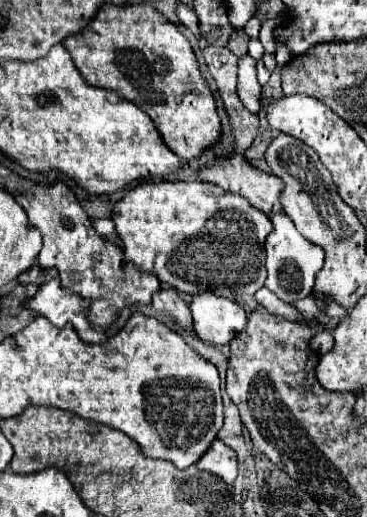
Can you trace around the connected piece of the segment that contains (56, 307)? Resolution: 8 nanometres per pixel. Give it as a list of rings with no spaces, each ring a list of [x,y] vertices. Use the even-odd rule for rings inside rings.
[[[50,279],[42,283],[38,293],[24,301],[24,307],[40,313],[56,327],[64,327],[66,321],[72,323],[80,339],[86,343],[106,341],[104,333],[96,333],[90,325],[84,323],[84,313],[88,311],[90,301],[78,297],[76,293],[72,293],[72,289],[62,287],[60,279]]]

